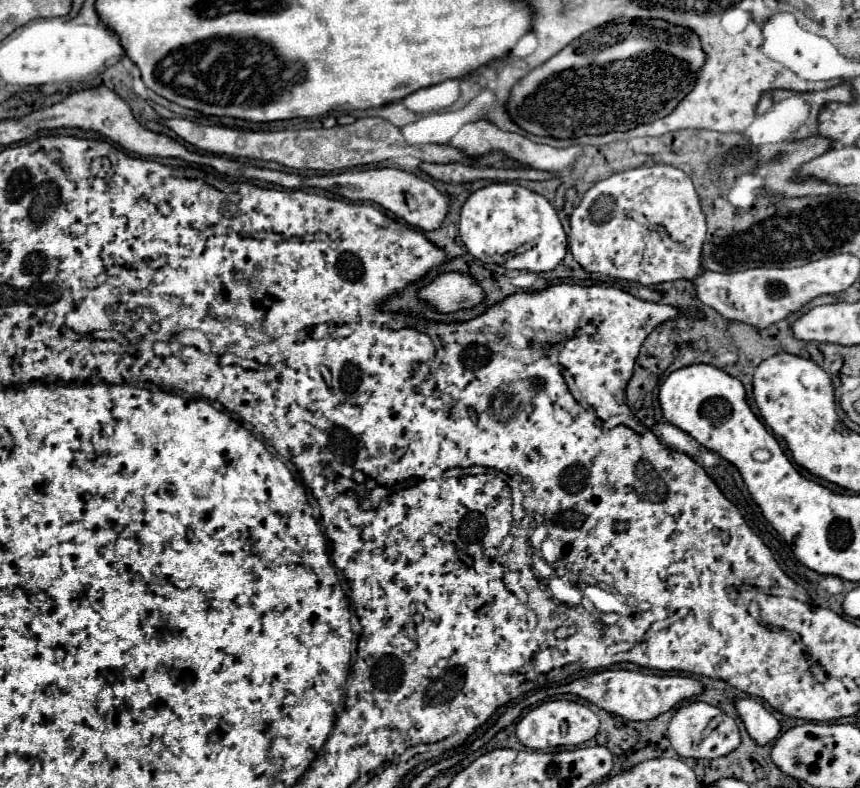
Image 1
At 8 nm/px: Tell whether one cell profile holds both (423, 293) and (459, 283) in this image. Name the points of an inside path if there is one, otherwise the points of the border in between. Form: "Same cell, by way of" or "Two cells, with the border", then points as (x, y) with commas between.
Same cell, by way of (441, 289)

